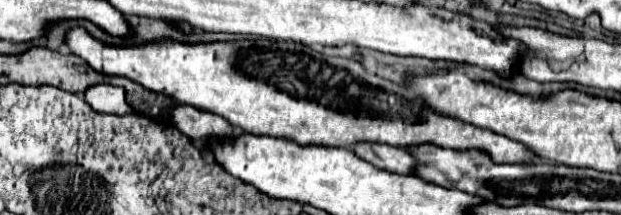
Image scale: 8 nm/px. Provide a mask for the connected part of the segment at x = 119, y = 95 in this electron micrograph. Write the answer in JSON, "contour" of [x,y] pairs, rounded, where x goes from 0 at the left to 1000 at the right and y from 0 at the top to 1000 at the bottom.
{"contour":[[[147,395],[134,433],[137,470],[159,526],[201,535],[211,526],[211,498],[201,470],[201,414],[182,395]]]}

